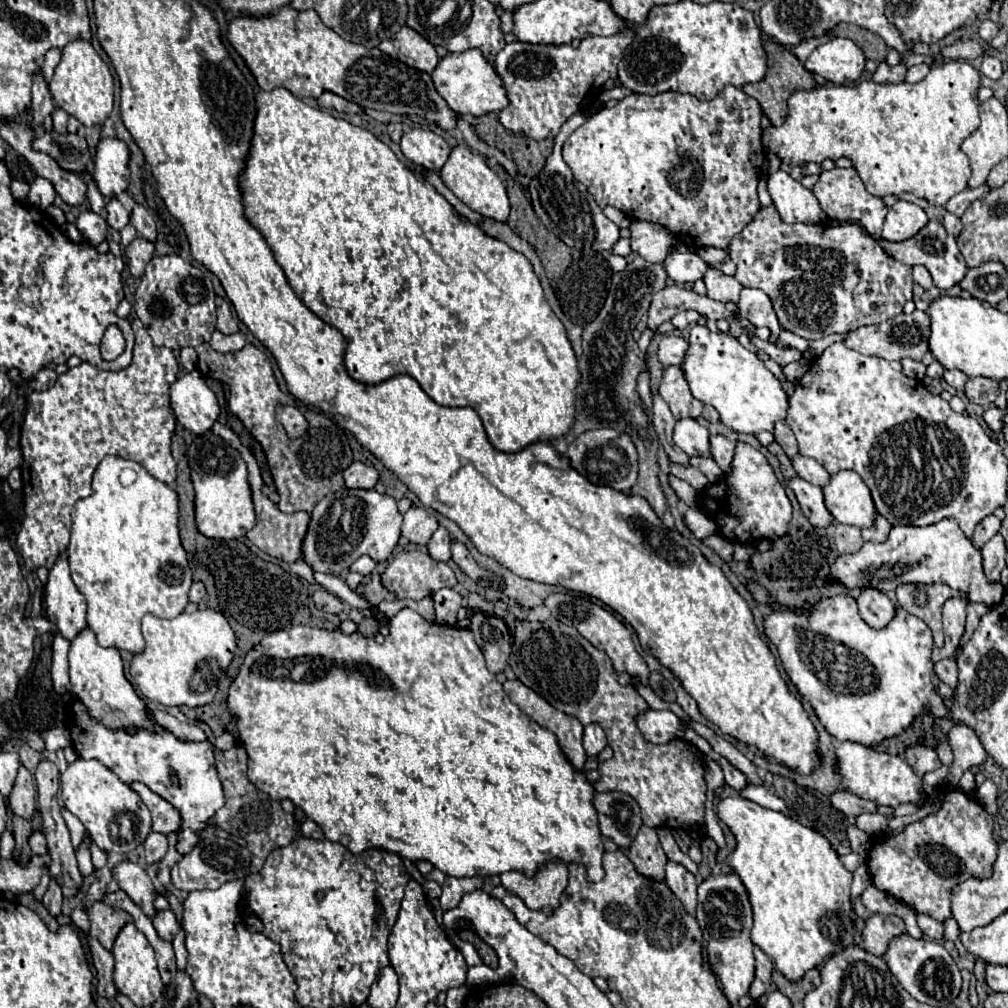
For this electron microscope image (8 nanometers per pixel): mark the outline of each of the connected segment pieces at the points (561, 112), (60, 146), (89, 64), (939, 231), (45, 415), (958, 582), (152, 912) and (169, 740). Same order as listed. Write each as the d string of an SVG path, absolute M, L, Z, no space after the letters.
M627 31L611 35L611 37L587 37L581 41L577 49L571 45L531 45L531 43L509 43L505 45L495 59L495 69L503 79L503 85L507 89L509 107L499 113L501 123L505 129L511 129L515 133L523 133L531 139L547 139L555 137L561 129L561 125L577 111L585 111L599 95L601 85L607 79L617 77L617 65L621 61L621 55L625 47L633 41L633 35L627 35Z
M51 131L35 139L33 147L53 157L63 169L75 173L83 173L87 169L87 163L91 161L87 143L79 135L57 135Z
M69 41L61 51L61 61L49 83L51 95L59 109L77 117L85 127L101 125L113 109L113 77L107 63L97 55L89 41Z
M929 221L915 237L907 239L907 241L899 241L899 243L891 243L891 241L885 241L885 239L879 239L879 245L895 259L907 263L907 265L925 265L935 281L935 287L939 287L941 291L957 285L965 273L969 271L957 243L955 243L955 237L949 235L943 225L939 221Z
M139 319L133 321L133 331L137 333L133 363L123 371L101 371L89 363L67 369L55 381L55 385L41 393L31 393L27 397L27 413L21 425L21 453L23 453L23 493L25 493L25 521L17 535L17 549L23 555L25 567L37 571L45 565L51 569L55 557L63 553L69 545L71 531L71 509L73 505L89 497L91 475L95 465L105 455L119 455L123 459L133 459L143 465L155 479L173 485L177 463L171 457L171 437L175 431L175 417L169 405L169 383L177 379L179 363L171 349L155 347L147 329Z
M941 519L927 527L893 527L885 543L865 543L859 553L841 555L829 573L845 587L875 587L883 593L901 583L947 583L951 589L967 593L969 603L993 605L1003 597L1005 587L985 577L981 549L963 535L955 519Z
M123 861L115 867L113 871L113 879L119 883L119 887L137 903L141 905L143 913L153 919L157 915L157 909L153 907L153 901L155 901L155 887L149 879L149 875L137 865L137 863L131 863L131 861Z
M79 699L71 701L69 711L71 711L69 733L71 733L75 753L79 757L103 761L103 765L113 769L121 781L127 781L127 783L141 781L153 793L161 795L165 801L175 805L183 817L177 851L181 855L189 853L197 845L199 831L207 827L209 817L219 807L225 805L221 781L217 779L217 771L215 771L213 745L209 741L177 739L167 729L161 729L161 731L137 729L135 735L129 735L125 727L111 729L101 721L97 721L93 715L89 715L87 707Z

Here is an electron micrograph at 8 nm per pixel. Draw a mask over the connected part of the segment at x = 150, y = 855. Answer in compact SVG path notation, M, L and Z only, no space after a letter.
M151 831L143 845L145 845L145 859L147 859L149 865L159 863L167 853L167 837L163 833Z

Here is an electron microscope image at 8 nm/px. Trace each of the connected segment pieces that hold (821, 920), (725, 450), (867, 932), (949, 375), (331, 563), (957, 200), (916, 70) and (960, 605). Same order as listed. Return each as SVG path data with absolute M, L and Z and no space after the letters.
M727 797L717 803L719 821L727 825L733 833L737 845L733 853L727 855L727 865L743 881L749 901L753 907L753 929L751 941L761 947L775 967L791 981L797 981L805 971L821 965L831 953L853 943L853 921L851 921L851 903L849 903L849 885L853 875L841 865L831 843L817 831L801 825L799 821L765 809L743 797Z
M711 435L711 437L709 437L709 443L711 443L713 461L727 473L727 469L731 467L731 457L733 457L735 443L729 441L729 439L723 437L723 435Z
M875 913L865 921L865 929L863 929L863 945L865 951L881 957L887 951L887 941L891 941L891 937L899 935L905 931L905 923L901 917L897 915L881 915Z
M951 369L951 371L945 371L943 379L945 379L951 387L955 387L959 393L963 393L965 383L967 383L967 375L965 375L965 373L961 373L959 369Z
M345 489L345 491L329 493L315 505L315 509L311 513L309 531L303 541L303 557L315 571L331 573L331 575L339 575L343 569L349 569L349 565L355 559L359 559L361 555L369 555L377 563L387 561L393 547L399 541L401 523L403 523L403 515L399 515L397 501L391 495L377 493L375 489Z
M981 185L981 187L977 187L977 189L965 189L965 191L961 191L961 193L957 193L955 197L951 197L949 201L947 201L947 205L945 205L945 209L949 211L949 213L953 213L953 215L957 215L957 217L961 217L963 213L965 213L965 209L973 203L973 201L977 201L977 199L981 199L981 197L985 197L987 195L987 187L985 185Z
M913 65L913 67L909 67L909 71L907 71L907 83L919 83L921 79L925 79L925 75L929 73L929 65Z
M951 597L943 605L943 633L945 633L945 647L941 649L941 657L953 657L959 639L965 631L965 607L967 601L959 597Z

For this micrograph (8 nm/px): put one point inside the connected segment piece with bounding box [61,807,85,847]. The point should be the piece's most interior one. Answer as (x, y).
(76, 828)

